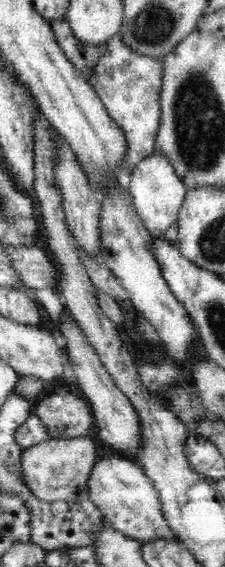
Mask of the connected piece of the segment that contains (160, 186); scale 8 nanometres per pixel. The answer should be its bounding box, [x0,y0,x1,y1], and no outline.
[128,153,187,238]

